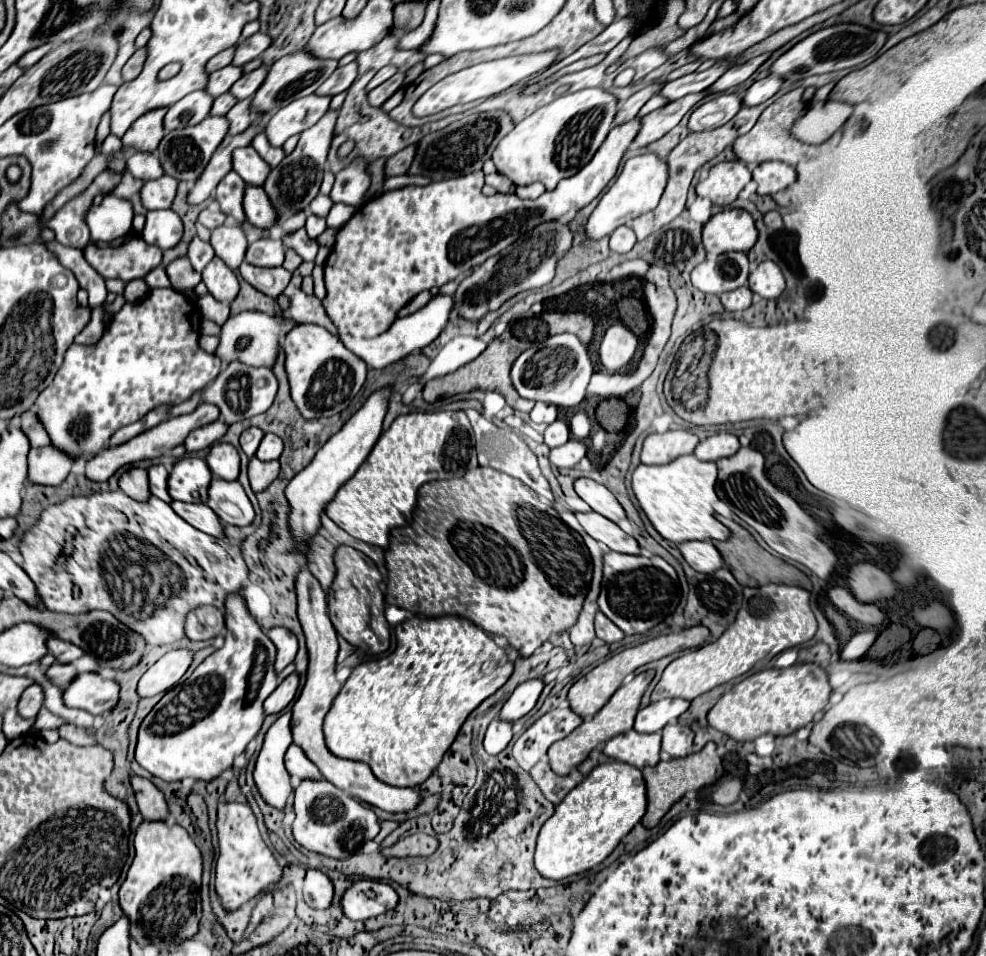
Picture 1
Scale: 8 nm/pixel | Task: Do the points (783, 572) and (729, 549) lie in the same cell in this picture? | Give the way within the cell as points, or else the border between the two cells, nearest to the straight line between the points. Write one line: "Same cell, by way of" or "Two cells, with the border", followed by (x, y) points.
Same cell, by way of (756, 567)

